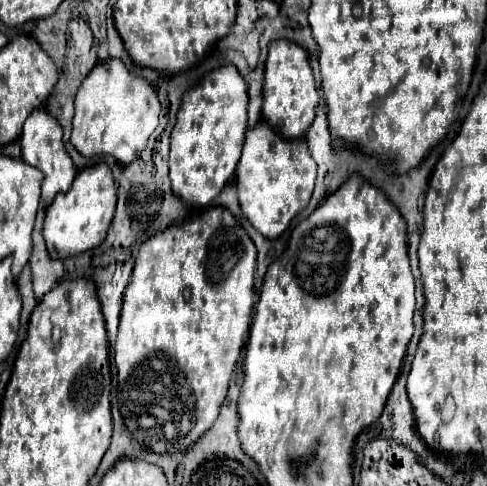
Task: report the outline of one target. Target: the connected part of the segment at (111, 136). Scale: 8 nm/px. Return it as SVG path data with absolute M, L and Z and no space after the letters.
M110 58L94 66L82 82L76 96L76 112L72 120L72 146L86 158L110 154L122 164L134 162L144 150L150 134L158 126L160 100L156 90L144 80L130 74L122 60Z

